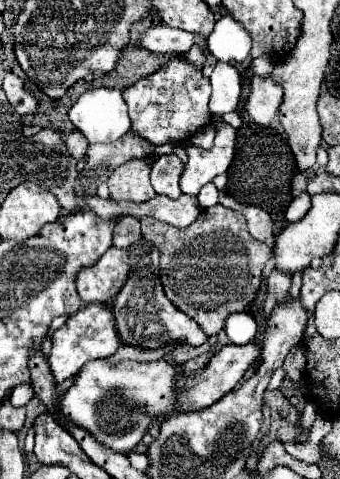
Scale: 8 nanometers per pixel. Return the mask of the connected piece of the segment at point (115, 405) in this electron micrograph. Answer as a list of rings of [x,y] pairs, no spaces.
[[[256,343],[224,345],[210,357],[210,365],[202,369],[202,377],[198,377],[194,385],[176,385],[180,363],[172,359],[158,359],[150,363],[112,363],[108,359],[90,361],[76,375],[72,387],[58,399],[54,409],[62,415],[64,423],[86,429],[98,443],[126,455],[142,443],[144,435],[150,431],[150,421],[154,421],[154,417],[172,417],[178,413],[192,413],[214,405],[234,389],[234,385],[242,379],[242,375],[258,355],[260,349],[256,347]]]

